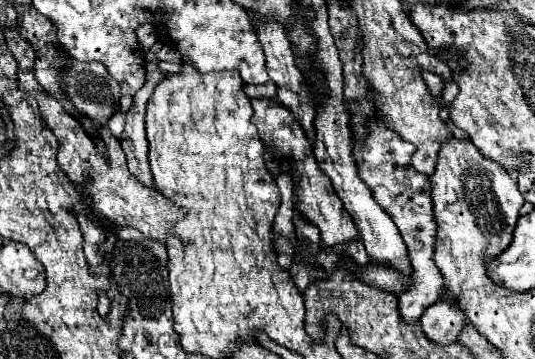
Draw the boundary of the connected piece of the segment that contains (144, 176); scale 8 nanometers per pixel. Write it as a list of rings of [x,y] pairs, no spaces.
[[[154,45],[150,51],[150,79],[142,85],[142,89],[134,95],[134,103],[126,113],[126,127],[120,137],[120,145],[126,153],[128,169],[130,173],[144,183],[148,189],[154,189],[154,181],[150,181],[150,161],[146,161],[146,153],[150,149],[146,141],[146,125],[144,125],[144,113],[146,113],[146,101],[150,97],[150,91],[162,81],[164,73],[158,71],[158,61],[154,53],[160,49],[160,45]]]

